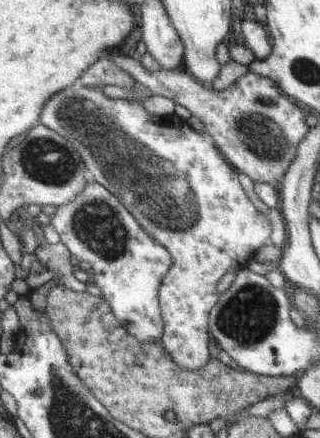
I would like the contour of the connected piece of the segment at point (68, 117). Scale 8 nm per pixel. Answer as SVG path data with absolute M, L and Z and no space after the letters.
M79 82L73 83L71 86L53 94L49 101L45 102L45 107L41 110L39 123L57 131L59 135L63 135L73 148L80 153L81 160L87 165L88 172L91 171L95 175L97 183L105 183L107 188L123 205L133 214L135 219L139 220L143 229L163 247L168 248L173 259L173 265L169 268L166 276L162 279L160 287L160 309L163 315L164 332L162 335L163 346L166 351L173 356L173 360L180 365L181 368L188 371L196 371L204 367L211 361L209 354L209 318L211 317L212 307L216 305L220 299L219 283L225 274L233 269L243 269L250 260L254 259L253 253L263 247L263 245L271 242L272 224L269 223L267 217L255 208L255 205L249 200L249 197L243 192L243 187L239 182L239 173L229 165L224 155L221 155L220 148L213 142L213 136L207 134L205 130L199 132L193 129L187 120L177 116L177 114L167 114L163 117L147 112L142 102L135 102L126 99L117 99L103 94L101 87L82 86Z

